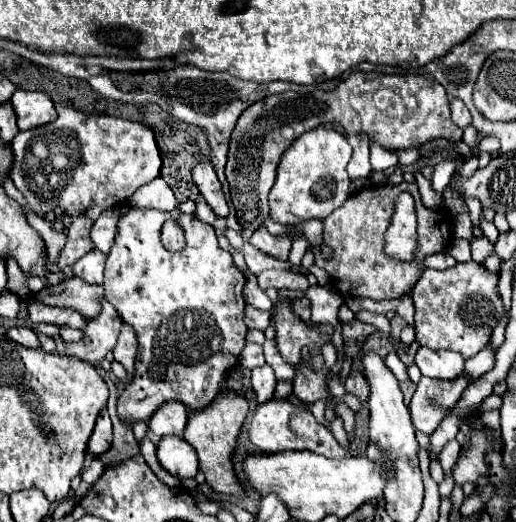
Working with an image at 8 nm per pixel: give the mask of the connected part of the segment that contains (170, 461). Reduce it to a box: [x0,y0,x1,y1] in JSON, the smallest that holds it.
[158,436,198,480]

